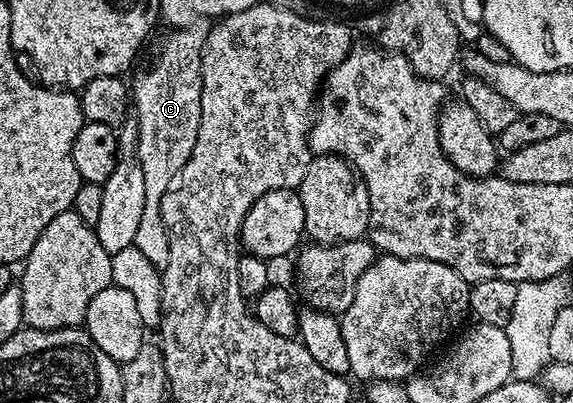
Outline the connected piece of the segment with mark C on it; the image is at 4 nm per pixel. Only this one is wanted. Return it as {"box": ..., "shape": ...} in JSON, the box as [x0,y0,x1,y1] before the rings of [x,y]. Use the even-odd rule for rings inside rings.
{"box":[134,22,208,270],"shape":[[[193,22],[177,27],[164,40],[156,61],[149,72],[144,72],[134,84],[134,116],[140,121],[136,157],[146,178],[146,210],[138,226],[135,246],[146,254],[150,262],[163,270],[170,262],[168,231],[162,222],[162,194],[186,166],[198,138],[198,122],[202,110],[202,54],[208,28]]]}

